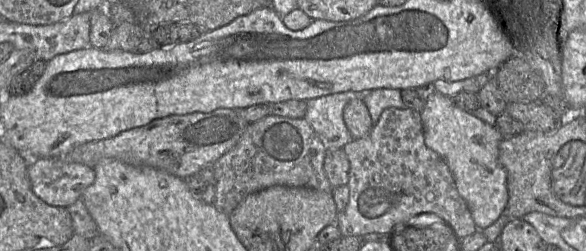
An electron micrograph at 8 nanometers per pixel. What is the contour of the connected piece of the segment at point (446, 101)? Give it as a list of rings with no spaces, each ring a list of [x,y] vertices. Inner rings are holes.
[[[438,91],[425,100],[420,115],[426,146],[446,162],[453,175],[456,188],[466,202],[477,229],[484,230],[500,217],[509,199],[507,173],[499,161],[499,144],[503,140],[503,136],[495,126],[489,125],[470,112],[457,107],[450,97]]]

